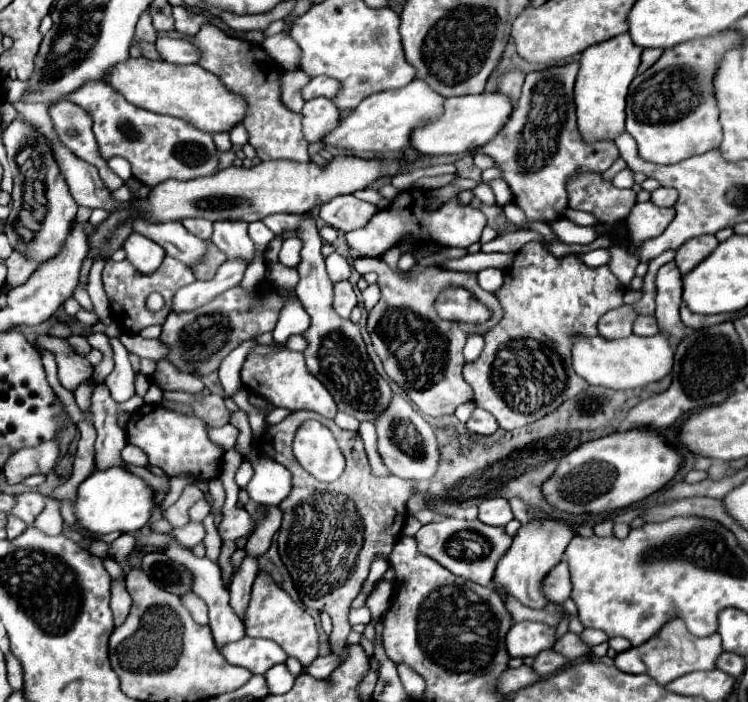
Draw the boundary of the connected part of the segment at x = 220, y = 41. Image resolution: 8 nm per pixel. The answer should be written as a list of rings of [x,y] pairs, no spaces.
[[[202,25],[198,35],[190,39],[200,51],[202,59],[198,61],[200,67],[214,73],[224,87],[244,97],[248,103],[244,127],[250,135],[250,145],[256,149],[262,161],[266,159],[294,159],[294,161],[308,161],[308,141],[302,135],[302,115],[286,111],[282,101],[278,101],[278,81],[280,81],[280,67],[272,63],[272,59],[260,49],[260,45],[252,45],[242,39],[234,39],[224,35],[214,25]]]

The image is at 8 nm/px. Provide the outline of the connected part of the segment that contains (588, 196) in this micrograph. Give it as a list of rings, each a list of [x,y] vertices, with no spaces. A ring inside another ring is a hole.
[[[580,173],[573,175],[568,183],[570,207],[592,213],[600,223],[624,219],[636,203],[632,189],[616,189],[604,181],[602,175]]]

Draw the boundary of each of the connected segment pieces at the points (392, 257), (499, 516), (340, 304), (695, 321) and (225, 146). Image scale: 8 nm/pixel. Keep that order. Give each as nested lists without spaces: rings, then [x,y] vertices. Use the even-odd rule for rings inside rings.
[[[392,247],[392,249],[388,249],[388,251],[382,255],[382,259],[384,259],[396,273],[402,273],[402,271],[398,269],[398,259],[400,259],[400,255],[402,255],[402,251],[400,251],[398,247]]]
[[[494,497],[494,499],[486,499],[482,505],[480,505],[480,515],[478,519],[486,525],[498,525],[498,527],[504,527],[508,525],[514,515],[510,511],[510,505],[506,499],[502,497]]]
[[[342,281],[342,283],[334,285],[334,309],[340,317],[348,319],[350,311],[356,307],[356,303],[358,303],[356,293],[354,293],[354,289],[348,281]]]
[[[682,303],[680,307],[680,315],[682,315],[682,323],[690,329],[702,329],[702,327],[710,327],[710,325],[718,325],[724,321],[722,315],[694,315],[692,311],[686,311],[686,305]]]
[[[228,132],[217,133],[213,136],[213,139],[219,154],[230,150],[232,147]]]

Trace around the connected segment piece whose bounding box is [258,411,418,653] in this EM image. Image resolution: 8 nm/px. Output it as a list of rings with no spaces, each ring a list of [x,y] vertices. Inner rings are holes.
[[[294,411],[284,421],[268,425],[264,435],[258,439],[258,451],[282,463],[292,473],[292,491],[278,505],[284,513],[278,533],[280,557],[292,575],[304,605],[330,613],[334,629],[328,635],[328,643],[332,653],[342,653],[352,629],[348,623],[350,605],[368,577],[370,559],[374,559],[374,553],[390,555],[408,517],[406,501],[418,489],[418,483],[410,483],[408,479],[398,479],[394,475],[374,477],[370,473],[360,435],[356,431],[340,429],[332,419],[314,411]],[[308,419],[326,423],[326,427],[334,431],[334,437],[346,457],[346,469],[334,483],[318,483],[318,479],[306,475],[306,471],[296,465],[292,441],[298,427]]]

